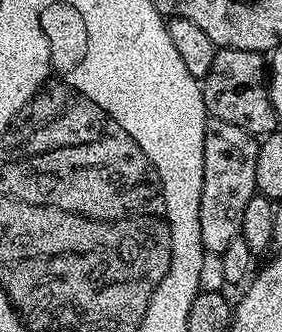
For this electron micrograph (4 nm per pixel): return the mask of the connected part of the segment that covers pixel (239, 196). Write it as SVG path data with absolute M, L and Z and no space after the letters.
M207 117L204 132L204 184L200 196L200 236L202 249L220 254L242 233L244 208L256 193L256 162L259 139L224 120Z

